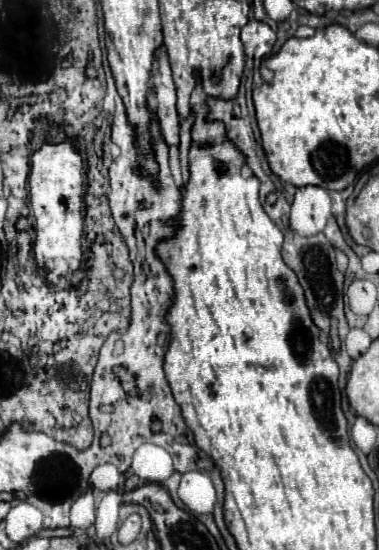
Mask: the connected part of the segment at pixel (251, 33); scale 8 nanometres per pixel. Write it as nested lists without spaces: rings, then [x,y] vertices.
[[[252,19],[242,29],[242,43],[248,57],[262,59],[272,51],[276,43],[276,33],[266,23]]]

